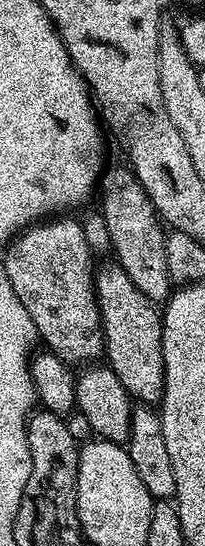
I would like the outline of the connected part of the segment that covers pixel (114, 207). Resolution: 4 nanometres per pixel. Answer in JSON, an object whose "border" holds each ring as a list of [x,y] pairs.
{"border":[[[128,165],[113,166],[99,178],[99,209],[106,220],[110,233],[112,257],[116,265],[131,276],[131,284],[155,304],[169,301],[171,283],[167,272],[167,248],[165,247],[166,227],[157,216],[157,209],[151,204],[147,192],[139,184]]]}

